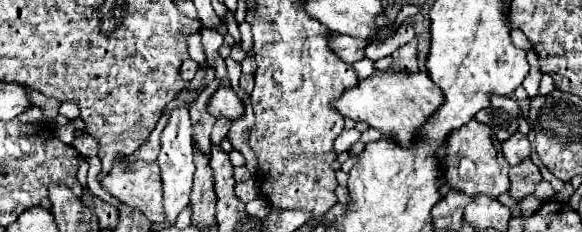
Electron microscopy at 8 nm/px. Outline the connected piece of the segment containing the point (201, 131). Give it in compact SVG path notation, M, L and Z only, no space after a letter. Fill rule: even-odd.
M213 80L201 94L199 98L191 104L189 108L189 116L191 116L191 122L193 122L193 144L195 148L199 148L199 152L203 152L205 156L211 154L211 140L209 140L209 134L211 134L211 128L215 124L215 118L207 112L207 100L211 98L211 92L215 92L215 88L221 86L219 80Z

